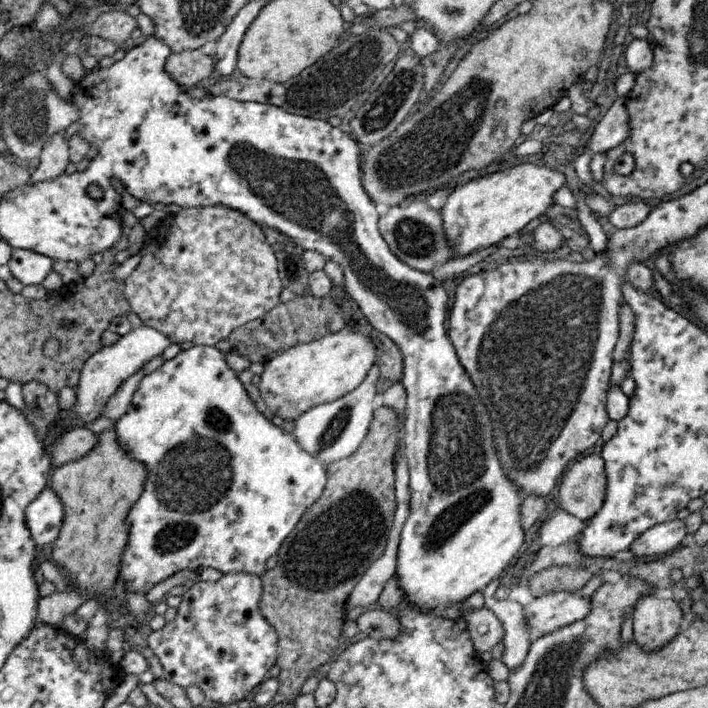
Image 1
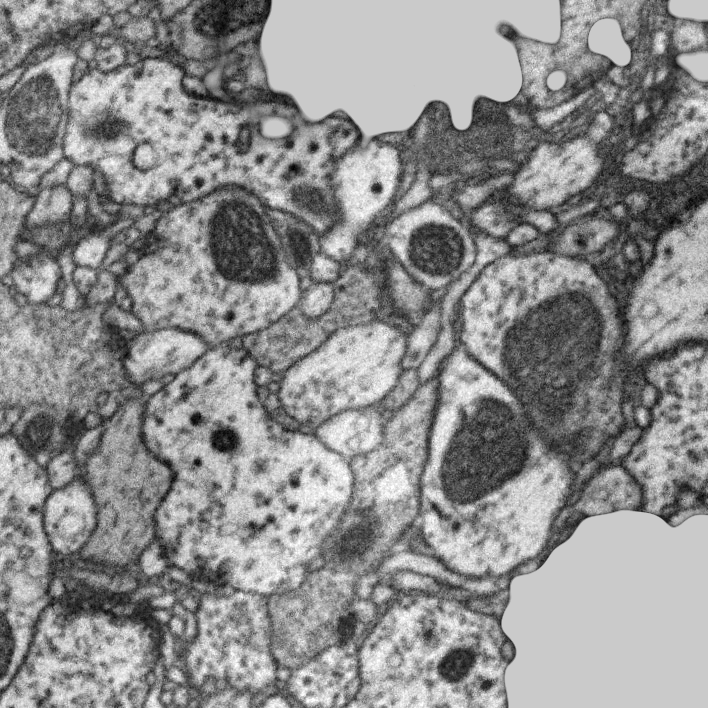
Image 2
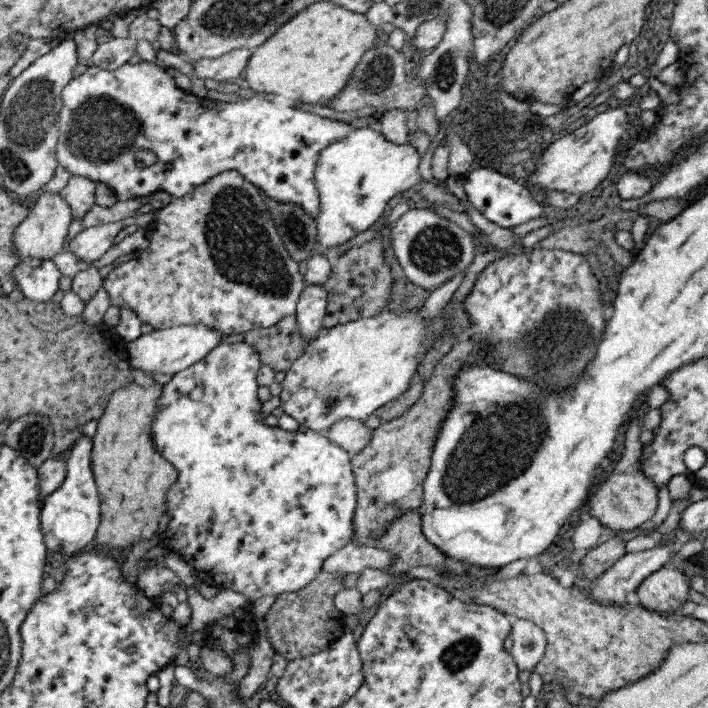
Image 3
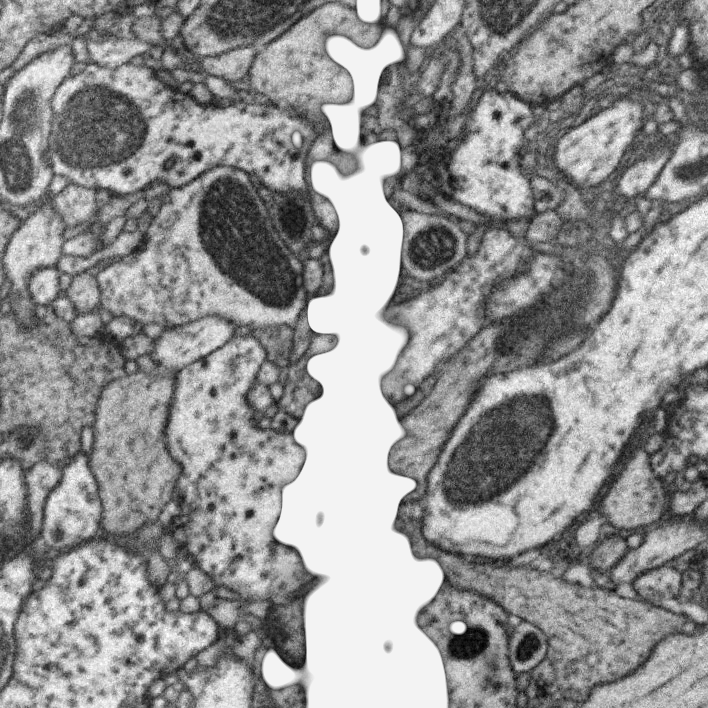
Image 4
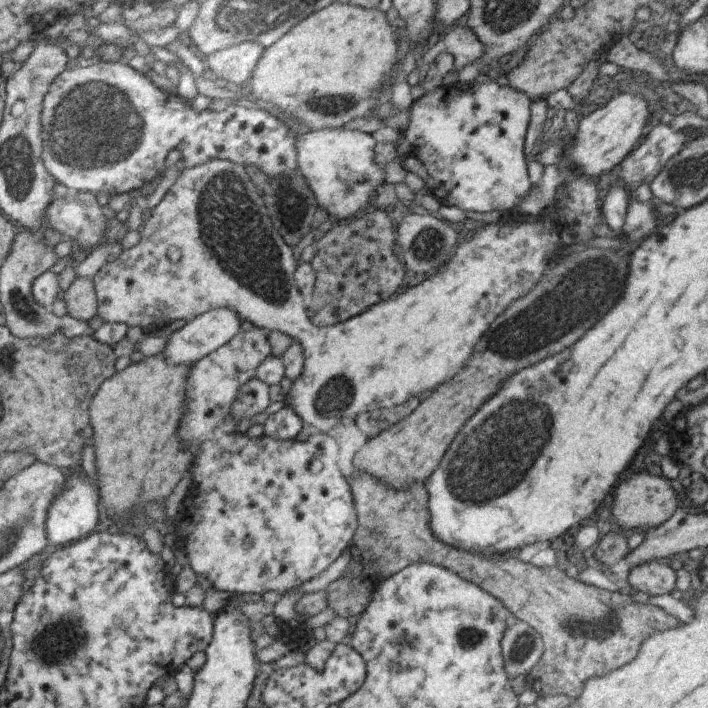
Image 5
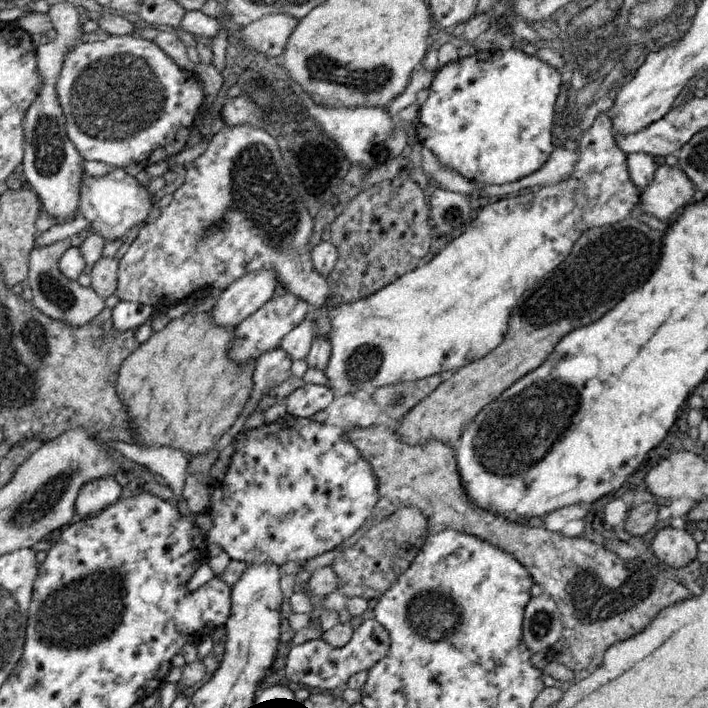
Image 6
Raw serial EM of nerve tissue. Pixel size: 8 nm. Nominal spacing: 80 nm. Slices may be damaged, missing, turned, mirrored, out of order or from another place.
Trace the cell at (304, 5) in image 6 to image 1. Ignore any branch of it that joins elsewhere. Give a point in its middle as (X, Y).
(193, 5)

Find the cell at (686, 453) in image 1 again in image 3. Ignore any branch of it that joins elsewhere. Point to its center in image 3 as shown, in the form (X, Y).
(705, 407)

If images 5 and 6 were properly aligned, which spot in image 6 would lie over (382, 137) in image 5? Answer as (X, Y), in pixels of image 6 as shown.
(408, 111)

